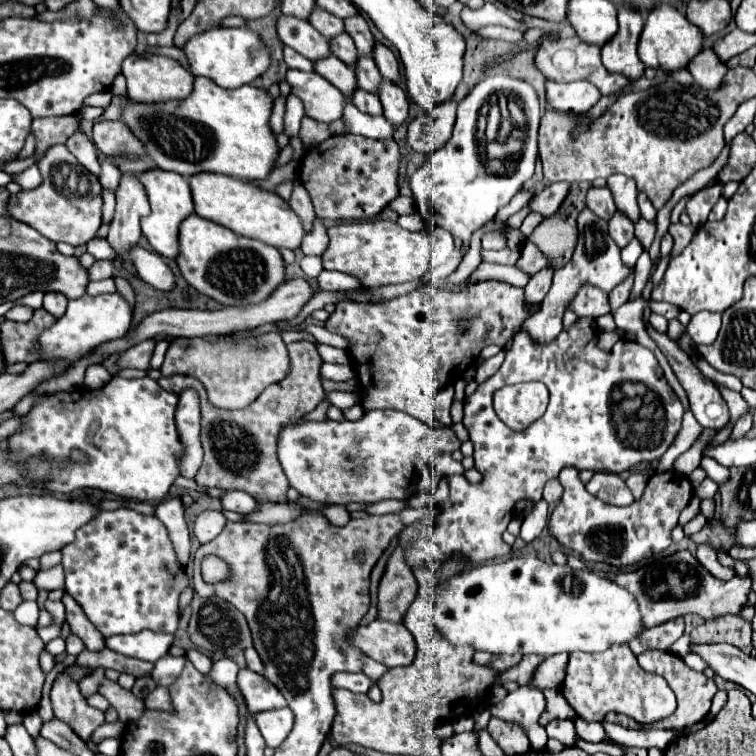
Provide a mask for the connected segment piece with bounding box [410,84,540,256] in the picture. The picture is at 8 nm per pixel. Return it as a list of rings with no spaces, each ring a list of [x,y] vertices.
[[[476,84],[470,94],[458,104],[458,118],[454,124],[454,132],[450,140],[444,144],[444,148],[436,150],[434,154],[428,156],[426,164],[416,170],[410,178],[410,188],[414,192],[414,200],[418,204],[418,210],[422,218],[428,224],[428,204],[432,202],[432,214],[434,214],[434,224],[448,230],[454,238],[462,238],[461,250],[463,256],[470,247],[472,232],[478,230],[482,224],[492,220],[496,212],[504,206],[510,204],[510,200],[522,190],[524,182],[532,178],[536,158],[538,158],[538,124],[540,124],[540,106],[538,106],[538,96],[528,86],[528,104],[524,104],[524,112],[528,118],[528,130],[524,134],[524,146],[520,150],[518,162],[510,168],[504,168],[502,172],[490,172],[488,166],[482,162],[478,142],[476,142],[476,122],[478,122],[478,112],[482,104],[490,98],[492,88],[482,88]]]

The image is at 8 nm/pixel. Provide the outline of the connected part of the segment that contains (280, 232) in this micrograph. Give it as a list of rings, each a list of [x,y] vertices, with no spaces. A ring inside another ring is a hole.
[[[196,174],[190,176],[190,190],[194,196],[194,212],[198,216],[204,216],[206,220],[212,220],[220,226],[226,226],[240,236],[256,238],[274,248],[290,250],[298,248],[304,238],[300,218],[288,206],[288,202],[282,200],[276,192],[260,190],[254,182],[246,182],[224,174]]]

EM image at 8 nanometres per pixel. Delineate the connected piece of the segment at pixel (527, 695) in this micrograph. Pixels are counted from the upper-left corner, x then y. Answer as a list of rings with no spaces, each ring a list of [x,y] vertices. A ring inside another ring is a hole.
[[[518,688],[510,692],[502,702],[492,704],[490,712],[496,718],[518,722],[520,726],[524,726],[532,748],[542,750],[546,748],[546,740],[548,740],[546,730],[538,724],[538,718],[544,712],[544,708],[546,708],[546,700],[538,688]]]

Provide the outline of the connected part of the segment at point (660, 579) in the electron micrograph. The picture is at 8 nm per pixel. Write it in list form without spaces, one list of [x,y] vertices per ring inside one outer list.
[[[678,550],[670,556],[662,556],[638,570],[622,572],[616,576],[610,576],[616,580],[616,584],[624,586],[630,594],[636,596],[642,612],[642,620],[646,628],[660,626],[668,620],[674,620],[678,616],[686,614],[700,614],[702,618],[710,620],[722,614],[738,614],[748,598],[748,592],[752,588],[752,580],[748,578],[732,578],[728,582],[712,578],[704,566],[692,556],[688,550]]]

